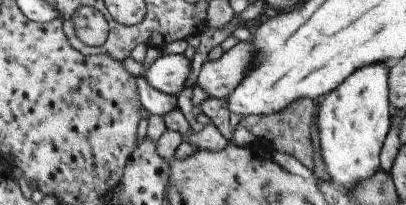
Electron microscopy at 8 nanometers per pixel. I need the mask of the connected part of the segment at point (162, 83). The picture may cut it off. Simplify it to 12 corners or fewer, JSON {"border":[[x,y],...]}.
{"border":[[163,53],[145,81],[167,95],[185,87],[192,62],[184,54]]}

